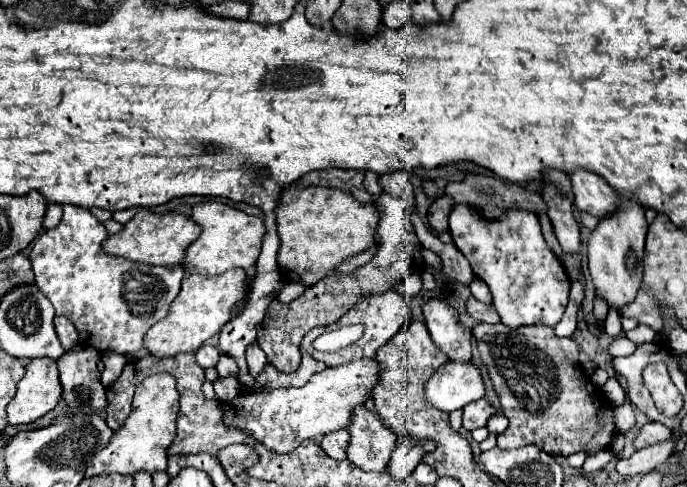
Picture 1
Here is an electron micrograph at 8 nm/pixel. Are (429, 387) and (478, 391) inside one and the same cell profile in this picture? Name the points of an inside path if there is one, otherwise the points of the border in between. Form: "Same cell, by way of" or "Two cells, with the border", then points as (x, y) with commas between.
Same cell, by way of (454, 383)

